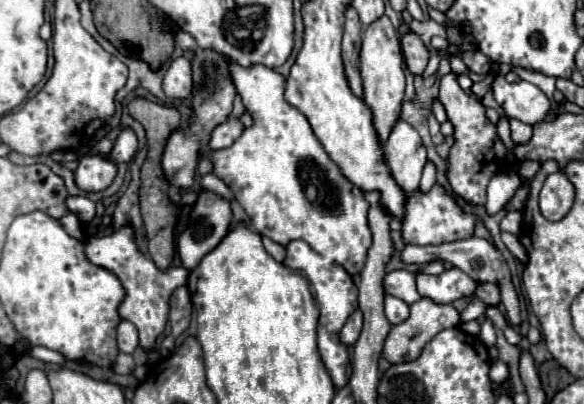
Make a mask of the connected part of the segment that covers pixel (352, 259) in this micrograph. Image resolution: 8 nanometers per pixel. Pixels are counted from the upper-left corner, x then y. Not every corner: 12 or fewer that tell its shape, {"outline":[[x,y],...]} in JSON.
{"outline":[[227,63],[253,125],[207,155],[251,227],[361,273],[369,203],[285,101]]}

